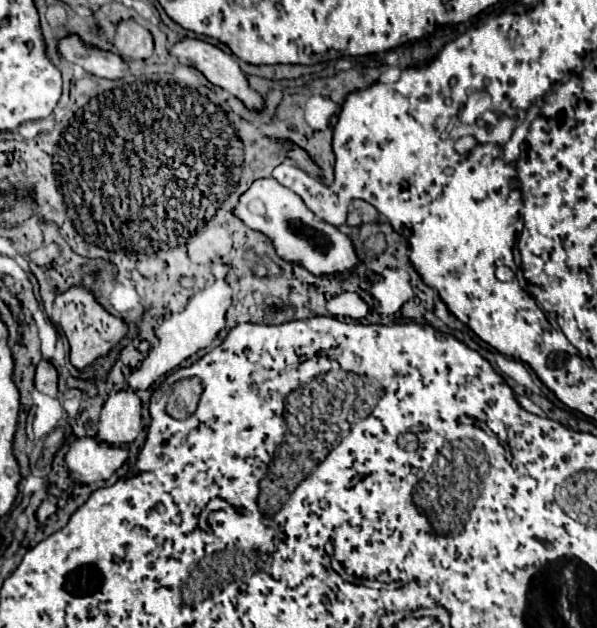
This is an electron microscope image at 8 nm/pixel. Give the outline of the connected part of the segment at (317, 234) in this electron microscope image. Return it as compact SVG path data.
M276 178L254 180L252 186L240 196L234 208L234 216L240 218L248 228L262 232L272 242L276 254L282 260L298 264L314 276L348 276L362 264L352 238L340 232L336 226L318 220L314 212L308 210L308 206L302 202L302 198L282 186Z

